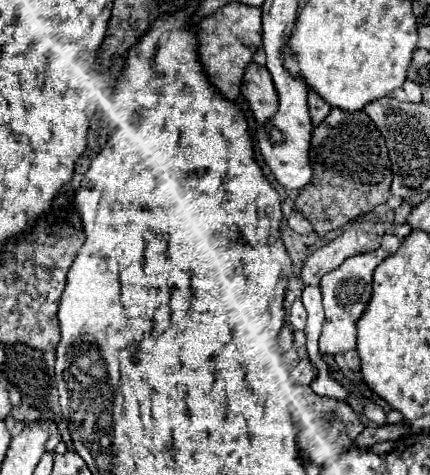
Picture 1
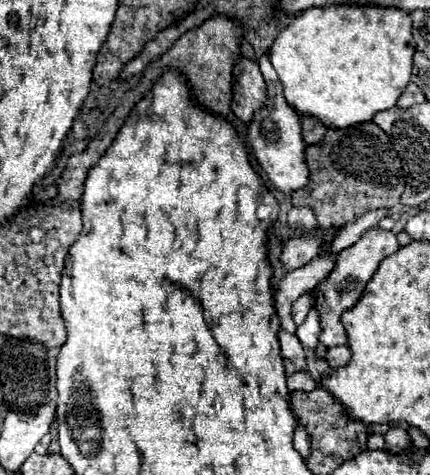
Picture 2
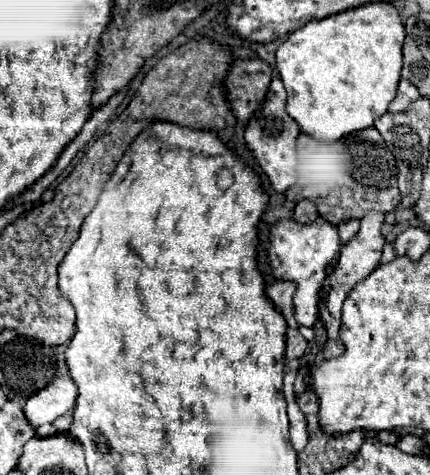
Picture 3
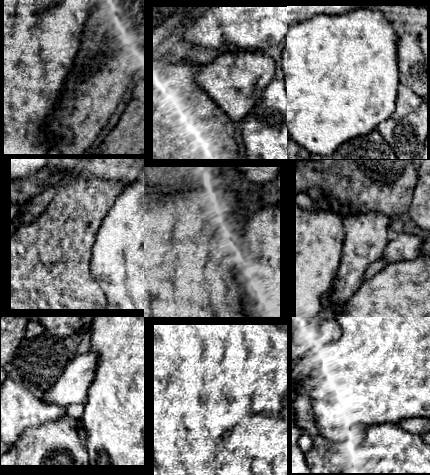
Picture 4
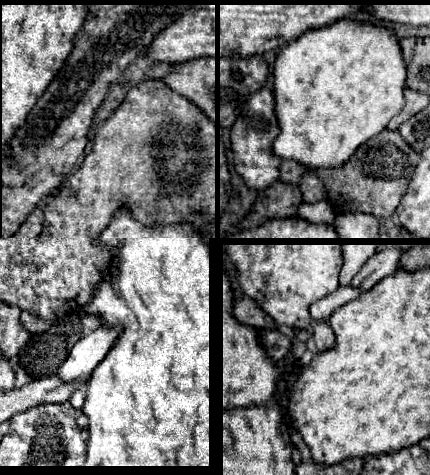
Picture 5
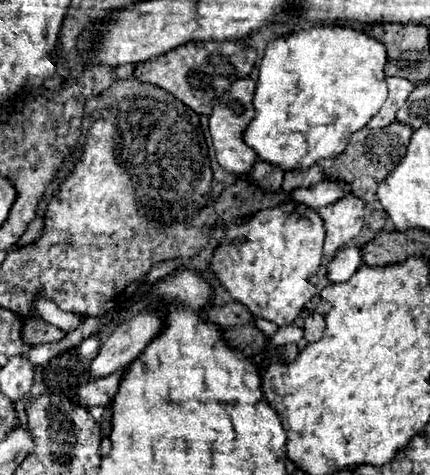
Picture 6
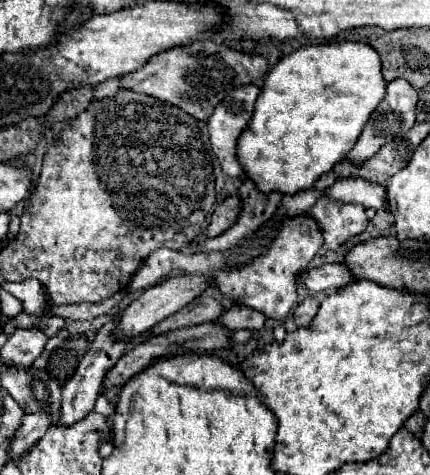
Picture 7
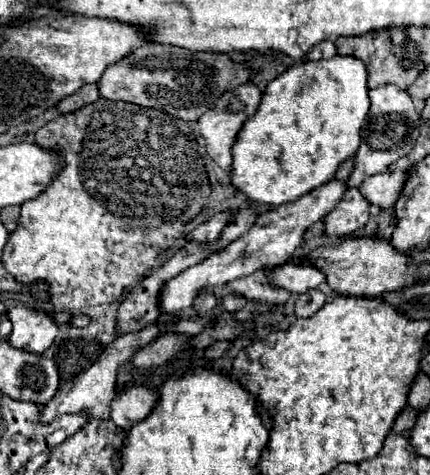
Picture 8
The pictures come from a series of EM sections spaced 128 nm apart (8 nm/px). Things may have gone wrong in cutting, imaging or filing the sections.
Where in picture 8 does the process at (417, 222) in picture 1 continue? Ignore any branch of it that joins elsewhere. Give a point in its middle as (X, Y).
(298, 279)

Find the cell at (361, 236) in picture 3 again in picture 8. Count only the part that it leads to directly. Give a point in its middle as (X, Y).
(352, 214)

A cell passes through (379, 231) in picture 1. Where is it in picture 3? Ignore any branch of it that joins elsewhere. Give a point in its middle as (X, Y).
(282, 293)

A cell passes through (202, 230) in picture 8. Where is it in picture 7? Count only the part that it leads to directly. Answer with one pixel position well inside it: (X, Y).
(227, 214)

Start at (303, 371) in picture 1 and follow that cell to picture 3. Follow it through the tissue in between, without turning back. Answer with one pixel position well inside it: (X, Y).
(296, 344)

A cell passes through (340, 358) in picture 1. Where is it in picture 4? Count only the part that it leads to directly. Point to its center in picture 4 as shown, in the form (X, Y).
(332, 332)

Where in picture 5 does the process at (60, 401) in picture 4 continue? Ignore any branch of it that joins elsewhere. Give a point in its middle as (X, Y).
(86, 356)

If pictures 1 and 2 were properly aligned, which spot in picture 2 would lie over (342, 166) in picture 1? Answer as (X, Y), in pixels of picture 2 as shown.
(350, 169)

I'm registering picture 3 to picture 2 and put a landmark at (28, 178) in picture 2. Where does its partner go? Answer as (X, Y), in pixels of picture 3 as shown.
(39, 179)

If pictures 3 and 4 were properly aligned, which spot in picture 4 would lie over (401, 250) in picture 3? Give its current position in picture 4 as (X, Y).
(408, 246)

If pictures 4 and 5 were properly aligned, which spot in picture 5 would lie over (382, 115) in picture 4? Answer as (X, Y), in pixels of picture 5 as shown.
(393, 116)

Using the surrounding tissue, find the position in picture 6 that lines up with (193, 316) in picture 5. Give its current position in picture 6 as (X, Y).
(206, 332)

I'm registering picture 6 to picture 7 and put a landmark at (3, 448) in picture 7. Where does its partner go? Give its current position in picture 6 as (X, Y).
(10, 454)

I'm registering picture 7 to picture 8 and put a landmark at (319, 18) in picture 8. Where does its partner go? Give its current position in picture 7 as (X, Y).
(318, 12)

